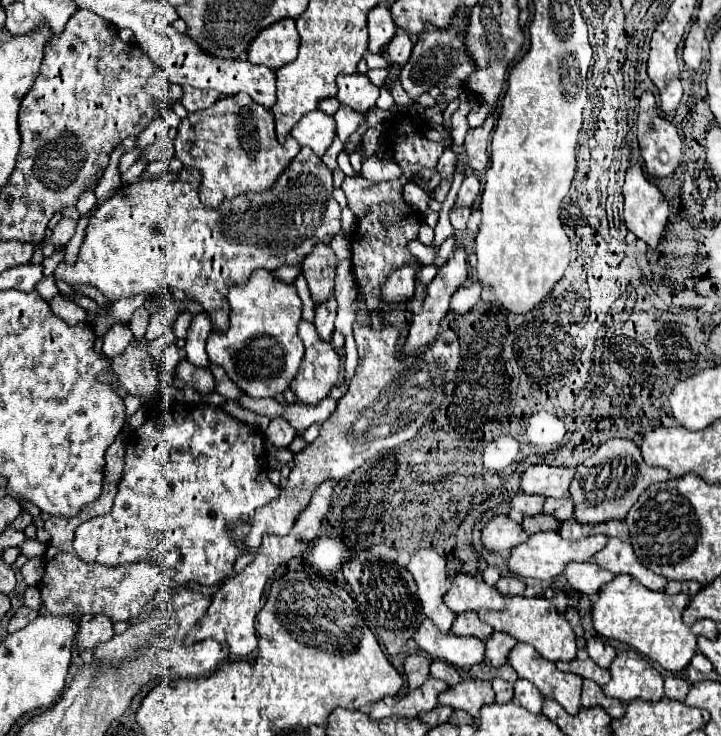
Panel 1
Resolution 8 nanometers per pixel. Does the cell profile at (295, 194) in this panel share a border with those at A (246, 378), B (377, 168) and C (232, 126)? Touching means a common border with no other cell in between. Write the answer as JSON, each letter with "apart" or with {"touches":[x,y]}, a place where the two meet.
{"A":{"touches":[239,285]},"B":"apart","C":{"touches":[237,196]}}

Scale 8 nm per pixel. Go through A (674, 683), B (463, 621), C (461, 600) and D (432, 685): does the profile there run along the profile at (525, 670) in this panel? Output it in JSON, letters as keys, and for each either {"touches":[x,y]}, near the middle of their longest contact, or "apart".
{"A":"apart","B":"apart","C":"apart","D":"apart"}

